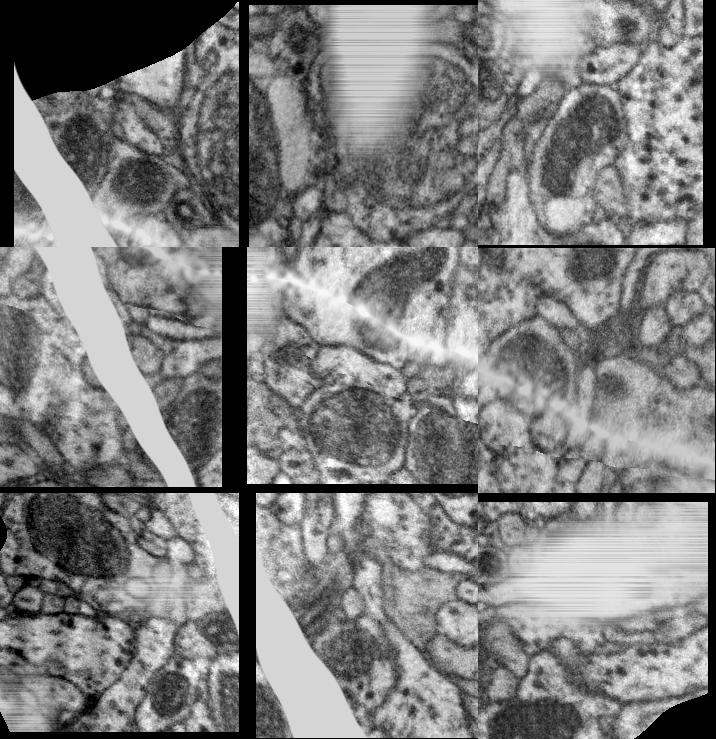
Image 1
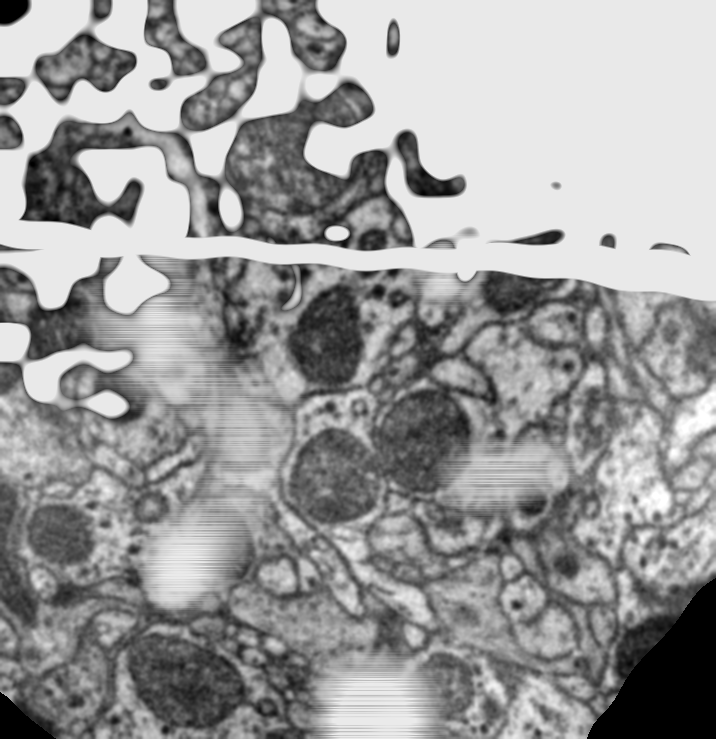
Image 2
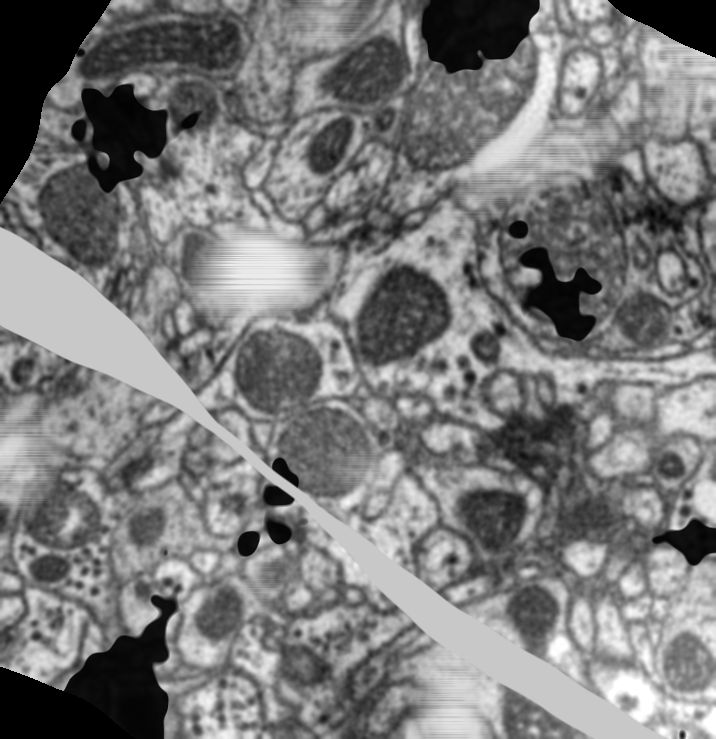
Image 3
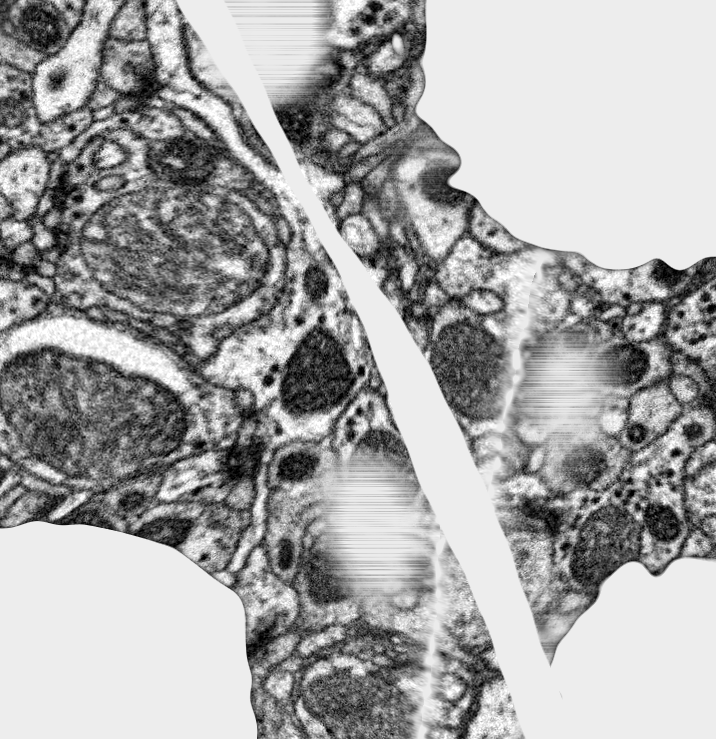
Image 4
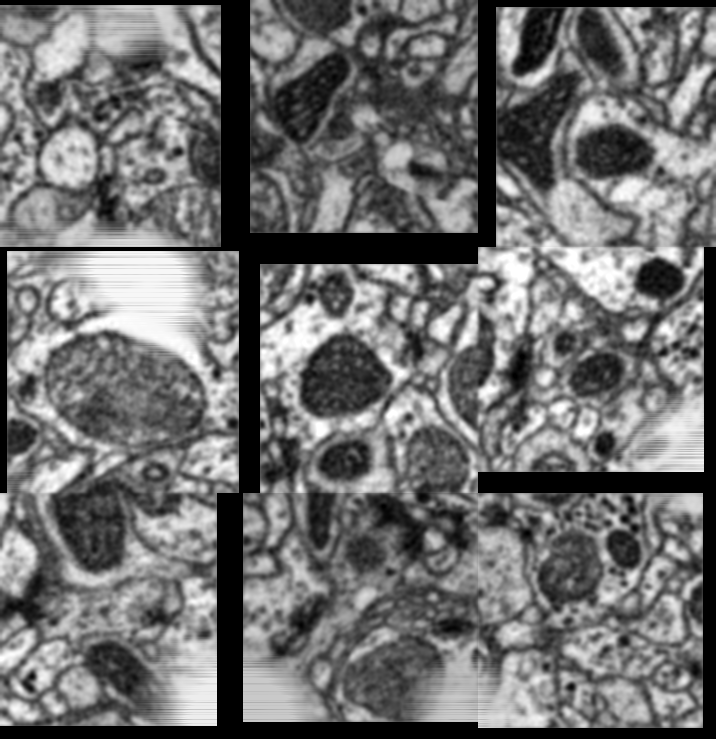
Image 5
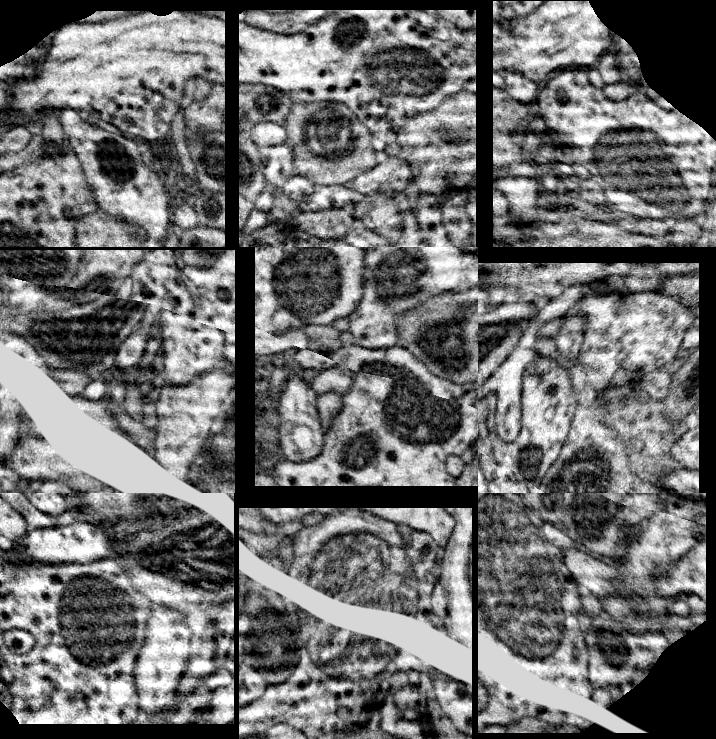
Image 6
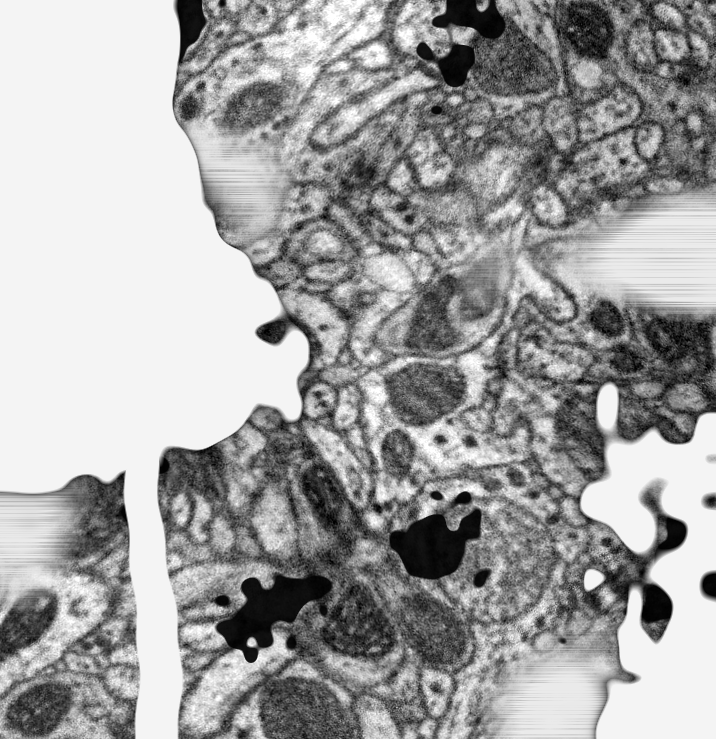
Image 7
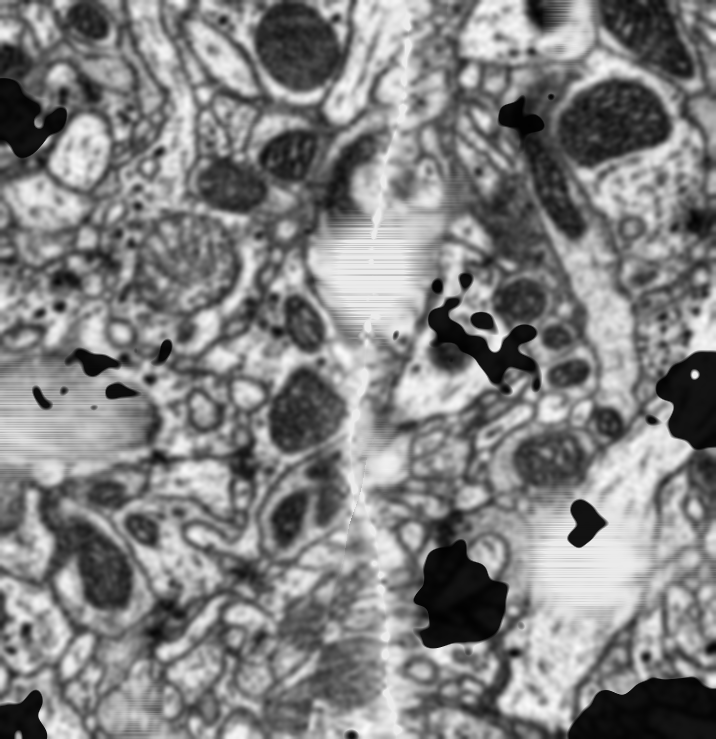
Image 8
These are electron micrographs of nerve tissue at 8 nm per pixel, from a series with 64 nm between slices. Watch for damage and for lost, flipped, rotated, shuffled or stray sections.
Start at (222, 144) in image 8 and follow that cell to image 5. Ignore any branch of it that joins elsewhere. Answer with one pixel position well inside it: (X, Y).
(167, 107)

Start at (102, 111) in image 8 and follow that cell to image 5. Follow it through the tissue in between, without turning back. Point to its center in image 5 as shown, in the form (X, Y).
(52, 94)

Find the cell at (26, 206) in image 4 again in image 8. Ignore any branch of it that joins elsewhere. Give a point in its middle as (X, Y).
(82, 156)

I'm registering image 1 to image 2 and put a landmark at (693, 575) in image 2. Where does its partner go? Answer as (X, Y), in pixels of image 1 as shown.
(597, 696)

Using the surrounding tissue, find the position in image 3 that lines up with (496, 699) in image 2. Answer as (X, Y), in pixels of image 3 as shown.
(63, 570)

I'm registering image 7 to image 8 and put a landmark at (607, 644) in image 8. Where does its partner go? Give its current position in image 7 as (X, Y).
(264, 27)

